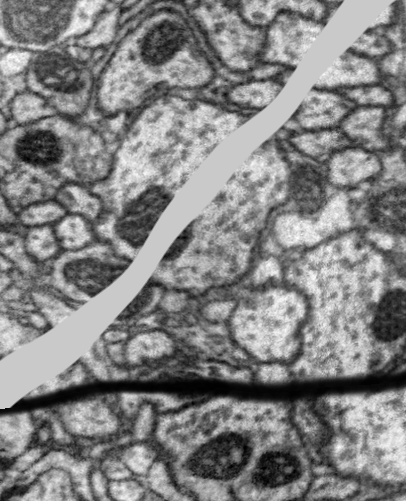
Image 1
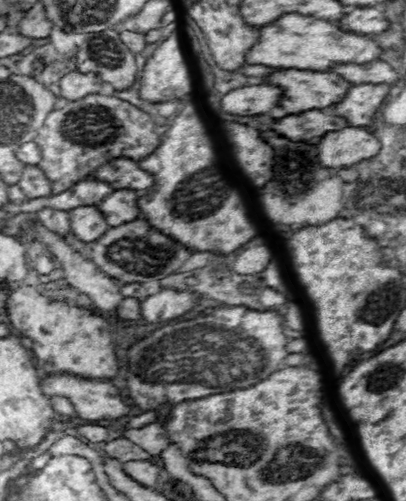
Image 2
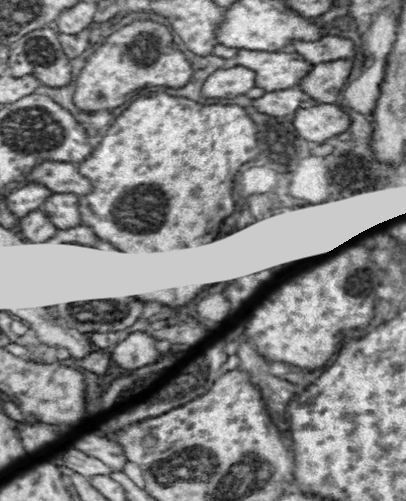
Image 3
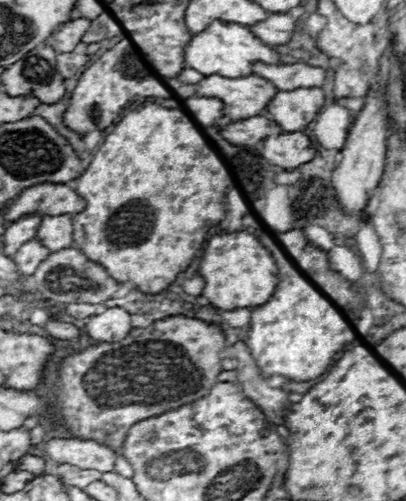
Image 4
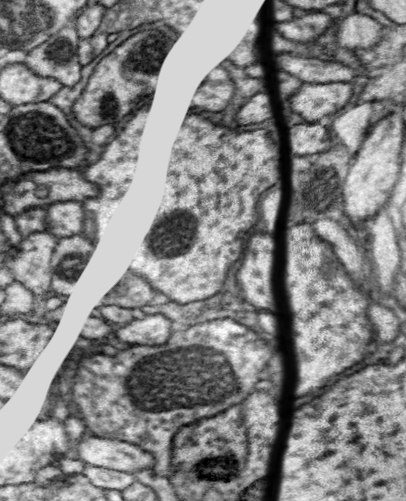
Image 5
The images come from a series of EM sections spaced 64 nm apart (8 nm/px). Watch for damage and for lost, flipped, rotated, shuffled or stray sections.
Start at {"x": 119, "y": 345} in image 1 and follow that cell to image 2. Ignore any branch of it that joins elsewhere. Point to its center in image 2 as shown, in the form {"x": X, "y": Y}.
{"x": 130, "y": 310}

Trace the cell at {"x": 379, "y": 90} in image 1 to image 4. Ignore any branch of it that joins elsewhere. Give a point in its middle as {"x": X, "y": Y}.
{"x": 288, "y": 78}

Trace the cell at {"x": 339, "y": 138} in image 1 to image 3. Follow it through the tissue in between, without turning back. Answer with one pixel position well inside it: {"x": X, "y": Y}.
{"x": 278, "y": 104}

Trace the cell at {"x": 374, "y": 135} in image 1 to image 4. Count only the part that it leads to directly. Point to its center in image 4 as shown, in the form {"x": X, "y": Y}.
{"x": 293, "y": 110}

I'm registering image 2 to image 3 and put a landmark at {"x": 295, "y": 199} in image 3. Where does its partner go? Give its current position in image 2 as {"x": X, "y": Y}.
{"x": 297, "y": 223}

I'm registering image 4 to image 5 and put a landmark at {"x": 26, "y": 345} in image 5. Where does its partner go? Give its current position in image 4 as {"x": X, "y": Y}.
{"x": 10, "y": 361}

